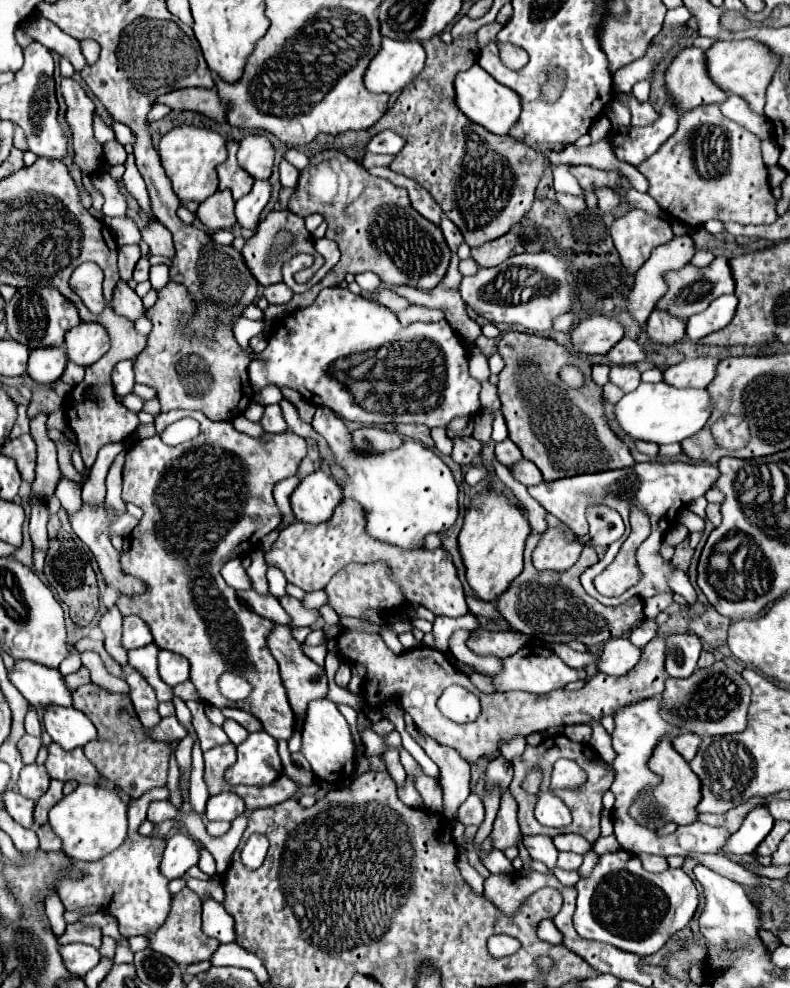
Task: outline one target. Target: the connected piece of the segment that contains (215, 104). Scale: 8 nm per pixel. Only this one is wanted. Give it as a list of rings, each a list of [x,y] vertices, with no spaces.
[[[182,88],[174,90],[170,94],[160,96],[156,102],[168,104],[172,110],[194,110],[200,114],[206,114],[208,118],[214,118],[218,122],[226,120],[226,106],[220,104],[216,90],[206,88]]]

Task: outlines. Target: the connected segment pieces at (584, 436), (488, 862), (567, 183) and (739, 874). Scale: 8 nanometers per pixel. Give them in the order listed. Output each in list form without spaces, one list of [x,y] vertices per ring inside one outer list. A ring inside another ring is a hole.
[[[508,332],[498,344],[498,352],[504,358],[504,370],[498,380],[498,396],[502,402],[502,414],[510,432],[510,440],[522,450],[524,458],[534,462],[544,480],[560,480],[576,474],[604,472],[614,468],[626,468],[634,464],[634,458],[624,440],[620,440],[604,414],[602,388],[590,378],[592,364],[582,356],[570,354],[566,346],[522,332]],[[532,354],[536,360],[520,362],[518,358]],[[562,364],[576,364],[586,376],[582,390],[570,390],[560,380],[558,372]]]
[[[480,846],[480,860],[482,864],[492,872],[492,874],[500,874],[500,872],[514,872],[510,860],[504,856],[502,850],[490,850],[490,854],[482,854],[482,846]]]
[[[558,166],[558,168],[554,168],[554,188],[556,188],[556,192],[574,194],[574,196],[584,198],[584,190],[578,186],[576,178],[568,172],[568,166]]]
[[[692,854],[688,858],[696,860],[698,864],[704,864],[708,868],[712,868],[712,870],[716,870],[722,876],[728,876],[728,878],[736,880],[738,884],[744,884],[744,886],[760,886],[760,878],[756,874],[748,872],[746,868],[742,868],[740,864],[736,864],[734,860],[730,860],[724,854]]]

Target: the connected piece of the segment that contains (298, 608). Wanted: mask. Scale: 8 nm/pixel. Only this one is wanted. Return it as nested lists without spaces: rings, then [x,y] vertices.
[[[292,596],[280,598],[280,604],[282,604],[282,608],[288,612],[288,616],[290,616],[290,628],[312,626],[312,624],[320,618],[320,612],[318,612],[316,608],[314,608],[314,610],[308,610],[302,602],[298,602],[298,600],[292,598]]]

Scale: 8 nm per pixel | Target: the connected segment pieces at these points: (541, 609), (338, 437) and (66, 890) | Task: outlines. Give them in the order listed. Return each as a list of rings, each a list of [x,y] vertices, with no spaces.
[[[530,534],[526,540],[526,550],[524,550],[524,570],[522,574],[510,584],[510,588],[496,600],[496,608],[500,614],[510,622],[512,630],[524,632],[530,638],[538,638],[544,642],[560,642],[568,644],[570,640],[578,640],[582,644],[598,646],[610,638],[620,638],[628,634],[634,628],[634,622],[642,622],[644,616],[644,602],[638,596],[632,596],[628,602],[612,608],[612,606],[602,606],[598,600],[586,594],[586,590],[580,584],[580,574],[598,562],[594,548],[584,542],[582,556],[578,558],[576,566],[572,566],[566,572],[554,572],[554,570],[544,570],[538,572],[532,566],[532,552],[536,544],[540,542],[542,534]]]
[[[324,406],[316,408],[314,420],[312,420],[312,428],[326,438],[330,450],[336,456],[336,462],[348,472],[348,482],[342,484],[344,490],[344,498],[352,498],[356,502],[360,502],[360,506],[364,508],[366,516],[368,516],[368,534],[396,544],[400,548],[420,548],[422,540],[428,532],[442,532],[448,530],[458,516],[458,486],[454,482],[454,476],[450,472],[450,468],[424,444],[414,442],[414,440],[406,440],[400,448],[386,452],[386,454],[378,454],[378,456],[358,456],[352,450],[352,438],[350,432],[346,430],[344,422],[330,410]]]
[[[160,786],[160,788],[148,790],[138,800],[130,800],[128,838],[116,852],[110,852],[108,856],[88,864],[70,858],[72,868],[78,872],[78,876],[64,872],[62,878],[56,882],[56,890],[66,910],[82,910],[82,908],[96,906],[98,910],[104,910],[118,920],[118,928],[122,936],[148,934],[152,930],[158,930],[164,924],[170,912],[170,898],[172,898],[168,892],[170,880],[164,878],[164,874],[160,872],[164,842],[158,838],[146,838],[138,834],[138,828],[146,820],[148,806],[152,802],[168,800],[168,798],[170,798],[168,786]]]

